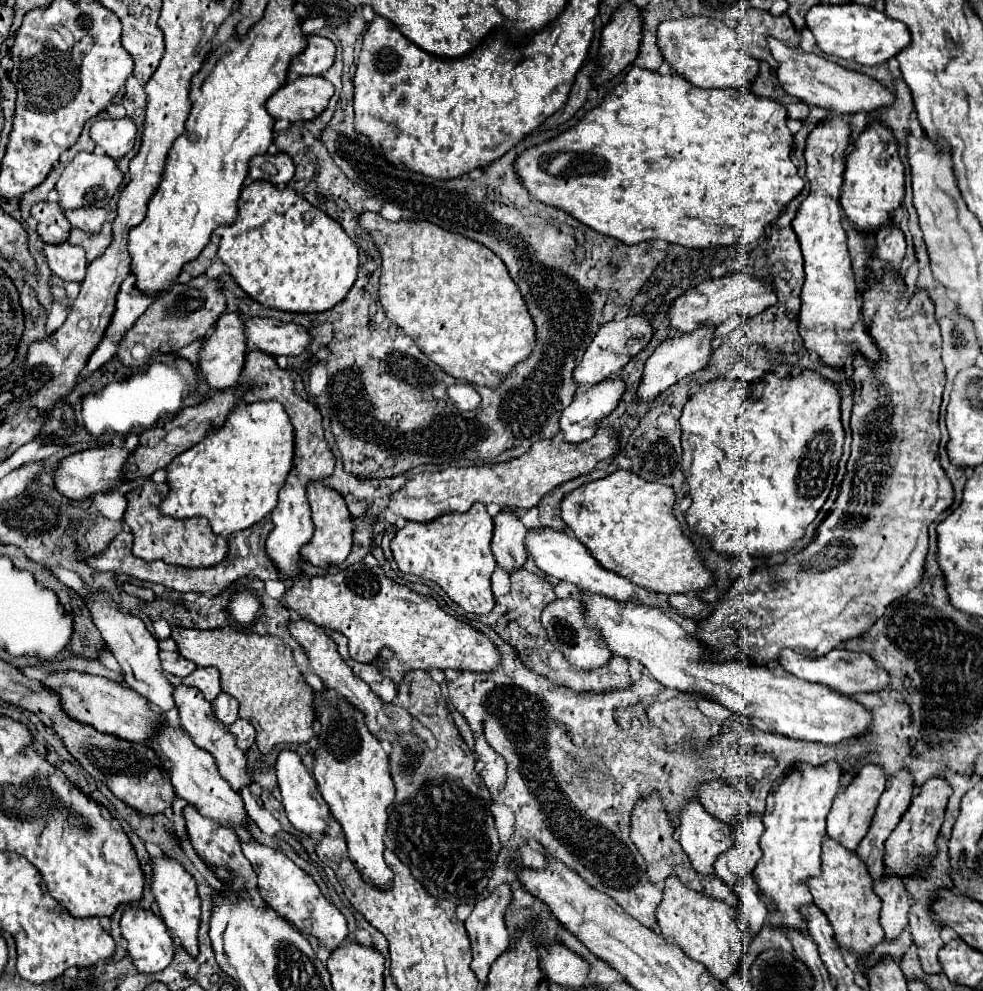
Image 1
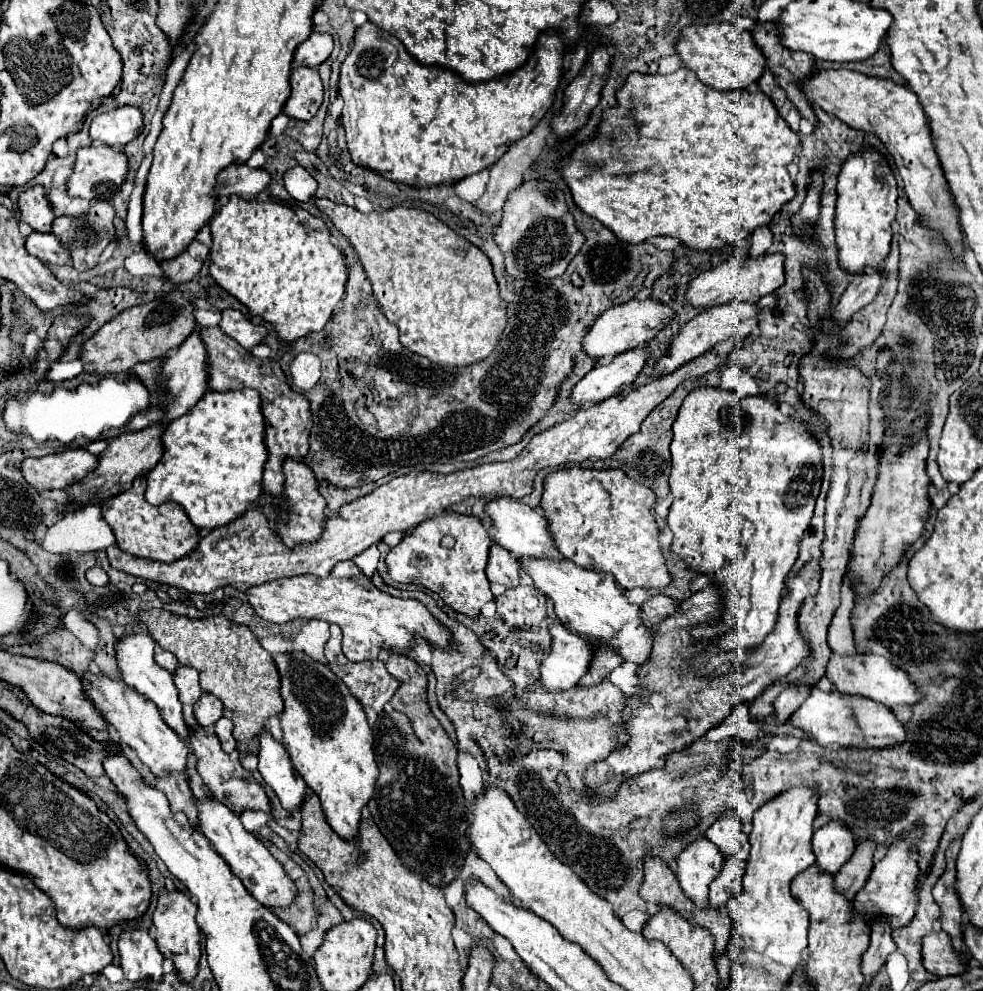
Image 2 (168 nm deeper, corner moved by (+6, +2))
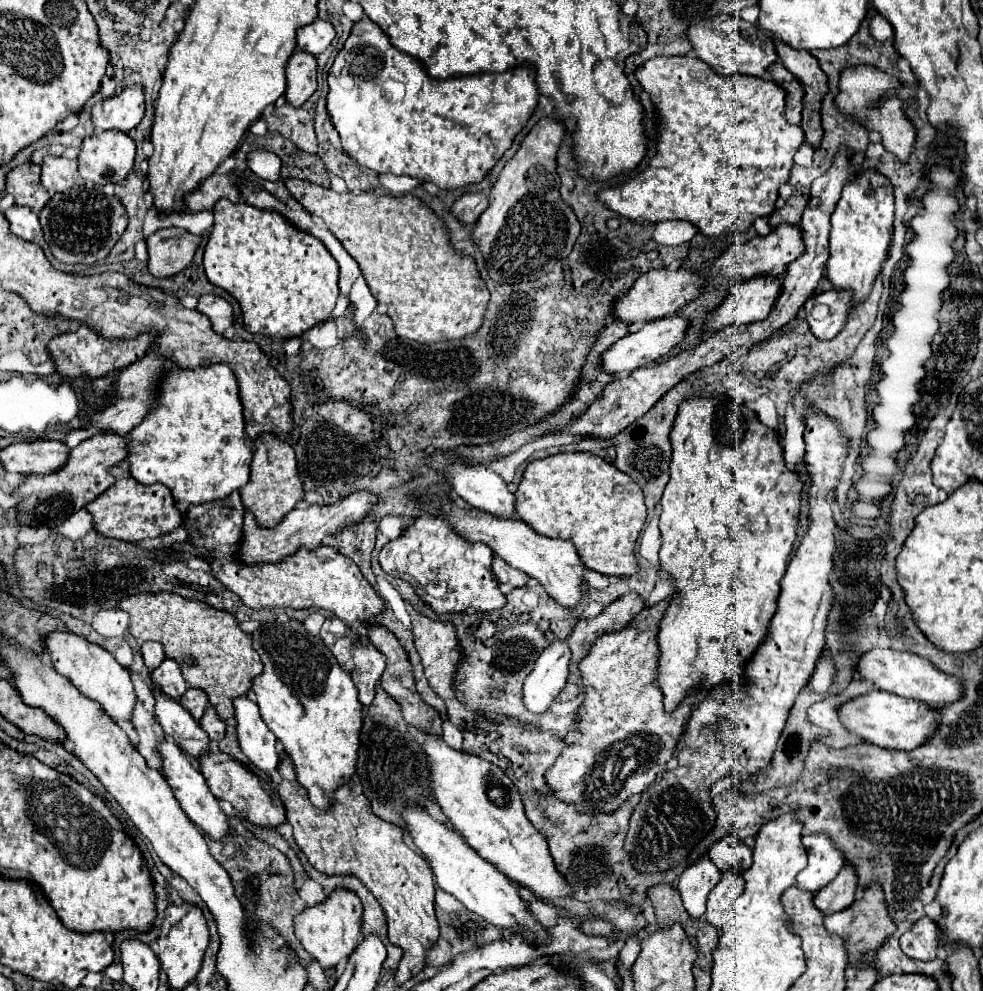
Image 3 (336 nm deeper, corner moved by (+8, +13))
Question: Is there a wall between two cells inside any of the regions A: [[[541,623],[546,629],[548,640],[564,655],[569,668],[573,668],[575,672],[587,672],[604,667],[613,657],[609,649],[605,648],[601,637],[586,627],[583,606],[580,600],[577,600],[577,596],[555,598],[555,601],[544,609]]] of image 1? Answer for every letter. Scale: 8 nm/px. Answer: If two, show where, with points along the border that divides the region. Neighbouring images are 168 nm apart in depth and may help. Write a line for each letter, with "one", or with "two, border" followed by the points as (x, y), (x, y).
A: one

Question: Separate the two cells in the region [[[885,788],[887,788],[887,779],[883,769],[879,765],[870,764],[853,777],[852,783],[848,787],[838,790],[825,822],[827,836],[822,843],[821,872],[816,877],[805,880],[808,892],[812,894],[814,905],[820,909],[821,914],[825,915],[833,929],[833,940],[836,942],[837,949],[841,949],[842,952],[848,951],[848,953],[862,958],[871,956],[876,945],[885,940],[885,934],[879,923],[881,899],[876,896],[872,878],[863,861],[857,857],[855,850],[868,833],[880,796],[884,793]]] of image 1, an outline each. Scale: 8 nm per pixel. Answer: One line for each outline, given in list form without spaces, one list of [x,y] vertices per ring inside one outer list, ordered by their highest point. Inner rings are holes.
[[[870,764],[862,768],[853,777],[852,783],[848,787],[838,790],[826,818],[826,837],[842,845],[848,852],[855,852],[860,841],[864,840],[866,833],[868,833],[880,796],[884,793],[885,788],[887,788],[887,779],[879,765]]]
[[[826,837],[822,843],[821,872],[805,880],[805,885],[812,894],[816,908],[828,919],[837,949],[866,958],[871,956],[876,945],[885,940],[884,929],[879,923],[881,899],[876,896],[865,864],[855,852],[848,852]]]

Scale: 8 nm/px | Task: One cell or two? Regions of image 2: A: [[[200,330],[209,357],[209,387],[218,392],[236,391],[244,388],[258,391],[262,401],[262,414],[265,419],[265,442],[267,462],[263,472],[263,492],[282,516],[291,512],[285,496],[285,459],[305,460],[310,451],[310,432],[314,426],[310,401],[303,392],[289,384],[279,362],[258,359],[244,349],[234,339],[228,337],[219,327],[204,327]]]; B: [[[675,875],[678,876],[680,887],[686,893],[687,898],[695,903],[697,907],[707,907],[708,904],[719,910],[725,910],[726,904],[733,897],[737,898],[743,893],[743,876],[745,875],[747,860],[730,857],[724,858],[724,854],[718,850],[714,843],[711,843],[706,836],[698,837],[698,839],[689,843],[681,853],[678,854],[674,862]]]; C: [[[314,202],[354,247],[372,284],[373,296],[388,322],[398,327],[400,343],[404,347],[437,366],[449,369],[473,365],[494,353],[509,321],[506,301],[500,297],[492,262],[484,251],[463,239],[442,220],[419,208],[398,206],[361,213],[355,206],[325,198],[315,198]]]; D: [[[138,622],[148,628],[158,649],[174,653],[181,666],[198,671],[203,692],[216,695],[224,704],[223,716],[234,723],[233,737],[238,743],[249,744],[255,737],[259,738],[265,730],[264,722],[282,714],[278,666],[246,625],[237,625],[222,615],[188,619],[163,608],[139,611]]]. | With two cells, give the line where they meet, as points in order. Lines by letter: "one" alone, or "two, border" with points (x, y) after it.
A: one
B: two, border (725, 858), (717, 875), (708, 886), (709, 903)
C: one
D: one

